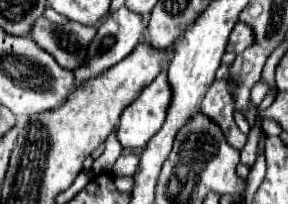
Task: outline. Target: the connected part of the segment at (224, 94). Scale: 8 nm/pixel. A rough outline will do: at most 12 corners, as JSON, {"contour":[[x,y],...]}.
{"contour":[[214,80],[202,112],[222,128],[232,148],[246,136],[234,122],[226,80]]}

